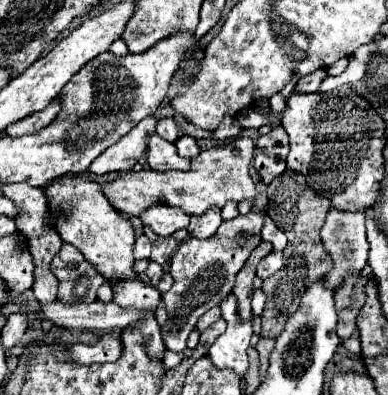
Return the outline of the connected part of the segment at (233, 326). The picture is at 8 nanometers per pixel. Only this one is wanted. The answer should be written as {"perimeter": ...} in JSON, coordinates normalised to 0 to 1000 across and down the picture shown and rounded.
{"perimeter":[[[601,744],[570,765],[570,800],[585,810],[585,835],[539,876],[534,901],[554,927],[601,937],[616,957],[626,957],[642,932],[637,881],[652,846],[647,815],[616,815]]]}

